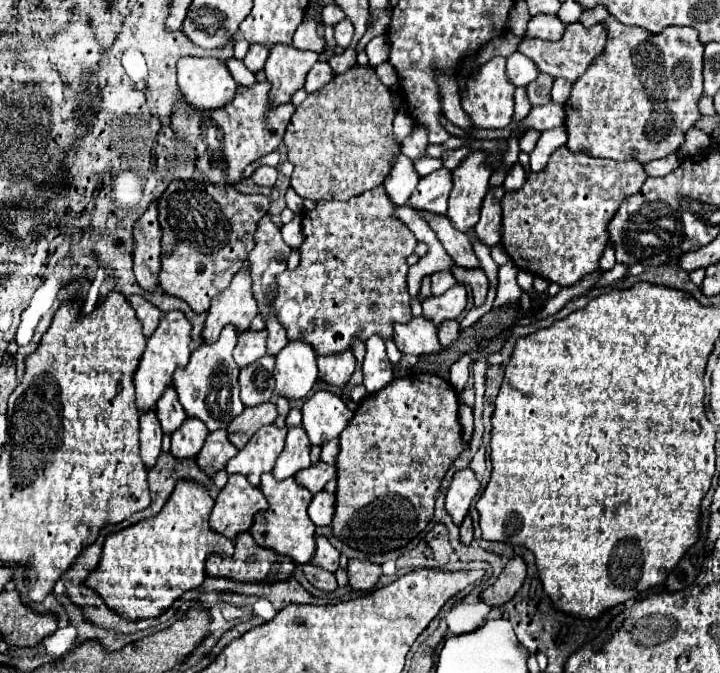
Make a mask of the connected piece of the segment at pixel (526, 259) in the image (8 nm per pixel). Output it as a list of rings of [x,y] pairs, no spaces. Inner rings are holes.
[[[562,146],[552,154],[548,166],[542,172],[532,172],[520,190],[504,194],[502,246],[520,270],[526,270],[538,278],[546,278],[548,282],[556,282],[560,286],[574,286],[586,274],[592,274],[600,268],[598,262],[606,248],[608,222],[618,212],[622,200],[630,194],[636,194],[646,178],[648,176],[638,162],[588,158],[588,154],[570,154],[570,150]]]

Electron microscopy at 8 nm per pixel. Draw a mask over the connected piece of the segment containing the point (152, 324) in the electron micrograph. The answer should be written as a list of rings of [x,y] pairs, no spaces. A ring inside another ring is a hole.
[[[132,296],[128,298],[130,306],[136,310],[136,318],[142,324],[142,332],[146,338],[152,336],[152,332],[158,328],[158,320],[160,320],[160,310],[156,306],[152,306],[150,302],[146,302],[142,296]]]

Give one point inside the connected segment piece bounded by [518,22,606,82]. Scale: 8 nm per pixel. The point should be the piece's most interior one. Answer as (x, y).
(569, 57)

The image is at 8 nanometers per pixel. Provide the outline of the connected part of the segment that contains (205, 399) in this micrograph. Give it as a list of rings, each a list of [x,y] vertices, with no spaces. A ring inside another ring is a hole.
[[[226,326],[218,342],[200,344],[192,352],[188,366],[184,370],[176,370],[174,374],[174,388],[186,416],[202,420],[210,432],[228,428],[228,424],[244,410],[244,404],[240,402],[240,390],[238,390],[240,368],[232,358],[234,346],[236,346],[236,330],[232,330],[232,326]]]

